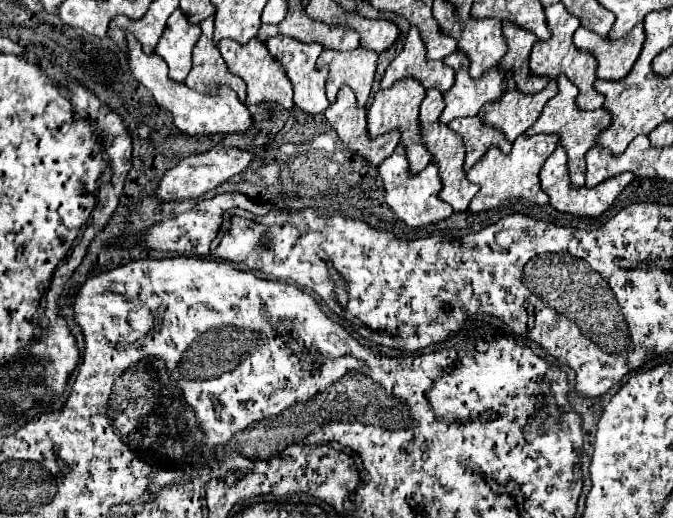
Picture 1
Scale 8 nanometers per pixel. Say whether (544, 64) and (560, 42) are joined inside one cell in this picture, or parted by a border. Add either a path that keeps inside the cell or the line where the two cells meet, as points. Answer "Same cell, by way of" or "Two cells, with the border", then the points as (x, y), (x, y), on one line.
Same cell, by way of (558, 57)

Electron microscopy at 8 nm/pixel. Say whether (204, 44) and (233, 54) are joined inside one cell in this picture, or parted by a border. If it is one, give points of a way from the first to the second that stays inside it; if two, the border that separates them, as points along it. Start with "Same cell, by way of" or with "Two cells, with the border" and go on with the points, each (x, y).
Two cells, with the border (218, 47), (228, 70), (232, 74), (239, 76), (243, 83), (246, 83), (245, 101)

